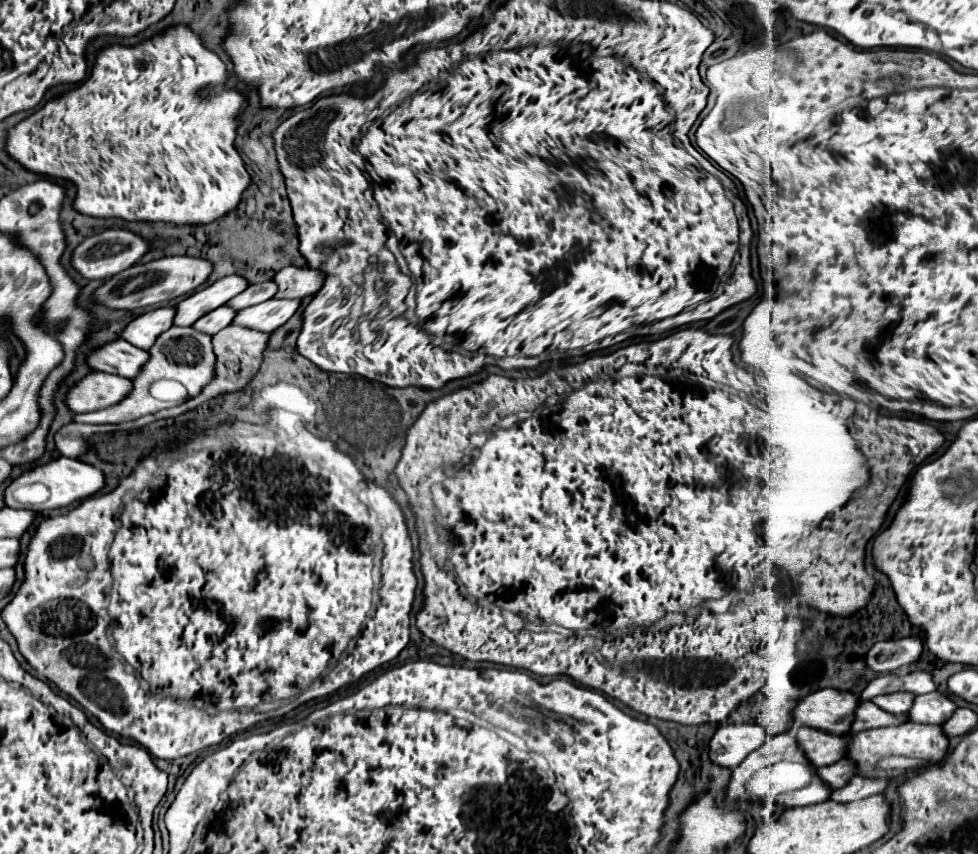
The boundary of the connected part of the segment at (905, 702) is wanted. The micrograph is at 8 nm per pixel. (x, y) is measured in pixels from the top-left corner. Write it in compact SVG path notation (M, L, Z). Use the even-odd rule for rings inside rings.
M886 694L886 696L880 696L880 698L872 698L872 702L886 712L904 714L912 708L914 698L916 698L916 694Z

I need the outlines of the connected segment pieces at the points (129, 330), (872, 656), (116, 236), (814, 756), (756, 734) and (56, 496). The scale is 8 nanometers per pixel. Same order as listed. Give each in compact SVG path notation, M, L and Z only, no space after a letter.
M164 306L150 310L138 318L134 318L122 332L122 338L134 346L140 346L144 350L152 348L152 342L172 326L174 320L174 308Z
M906 636L900 640L882 640L876 642L866 654L866 664L874 672L894 672L900 666L916 662L922 654L922 638Z
M110 228L100 234L88 236L72 254L72 266L88 280L102 280L102 278L112 278L118 272L134 266L148 250L152 248L150 240L144 236L124 230L124 228Z
M802 726L794 732L798 744L810 758L810 762L820 768L820 766L830 766L838 762L840 758L846 756L848 750L848 736L836 736L836 734L824 734L822 730L812 730L808 726Z
M726 724L720 726L710 742L710 760L718 766L736 768L750 752L758 750L766 740L760 724Z
M58 458L58 460L52 460L48 464L36 466L34 470L24 472L20 478L12 480L12 484L6 488L6 506L34 510L34 512L64 508L64 506L70 506L72 502L94 496L104 486L106 486L106 476L100 468L86 464L82 460Z

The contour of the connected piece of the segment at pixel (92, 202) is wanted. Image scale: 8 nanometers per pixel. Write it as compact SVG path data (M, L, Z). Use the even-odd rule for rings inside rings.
M186 26L170 28L162 36L154 36L152 40L146 40L134 48L116 44L98 54L98 60L96 60L94 70L88 80L84 80L78 88L70 90L62 98L48 102L42 110L38 110L30 118L22 120L16 128L12 128L8 134L8 142L6 142L8 152L12 154L12 158L16 158L20 164L24 164L28 170L32 170L36 174L72 180L78 186L74 208L82 214L90 214L96 218L124 218L124 220L148 220L148 222L174 222L174 224L208 224L212 220L222 218L226 212L234 210L242 198L242 192L250 184L250 176L244 168L244 162L234 148L234 138L236 138L236 128L238 128L236 114L244 106L244 96L238 94L236 90L226 90L224 82L226 82L226 66L220 60L220 56L206 50L202 46L200 38L194 32L190 32L190 28L186 28ZM204 86L214 88L214 94L210 98L198 96L198 90Z

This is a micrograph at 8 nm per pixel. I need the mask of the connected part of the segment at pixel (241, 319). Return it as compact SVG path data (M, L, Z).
M272 298L268 302L260 302L252 308L244 308L236 314L234 324L246 326L260 332L272 332L280 328L300 306L300 300L278 300Z

